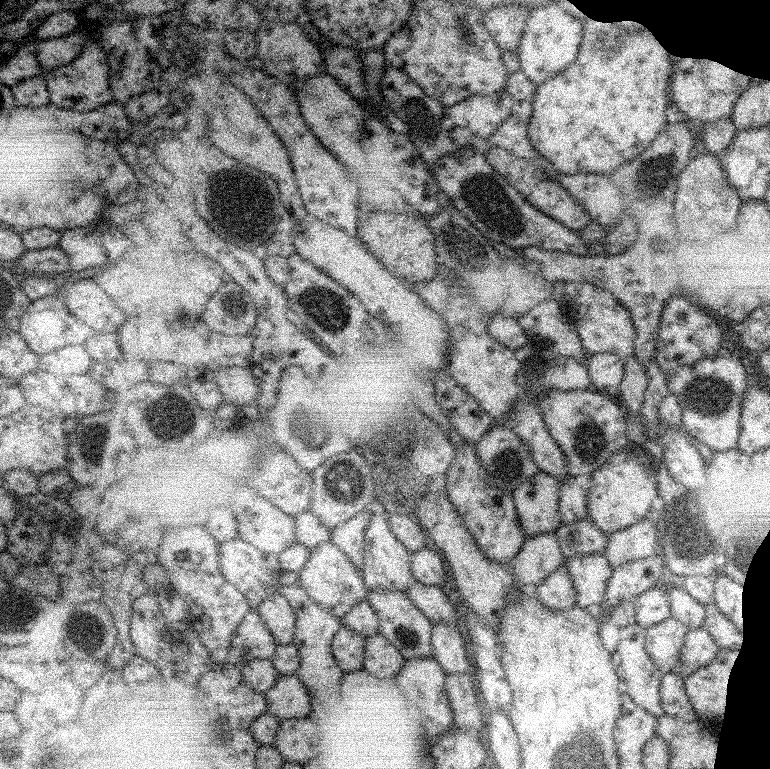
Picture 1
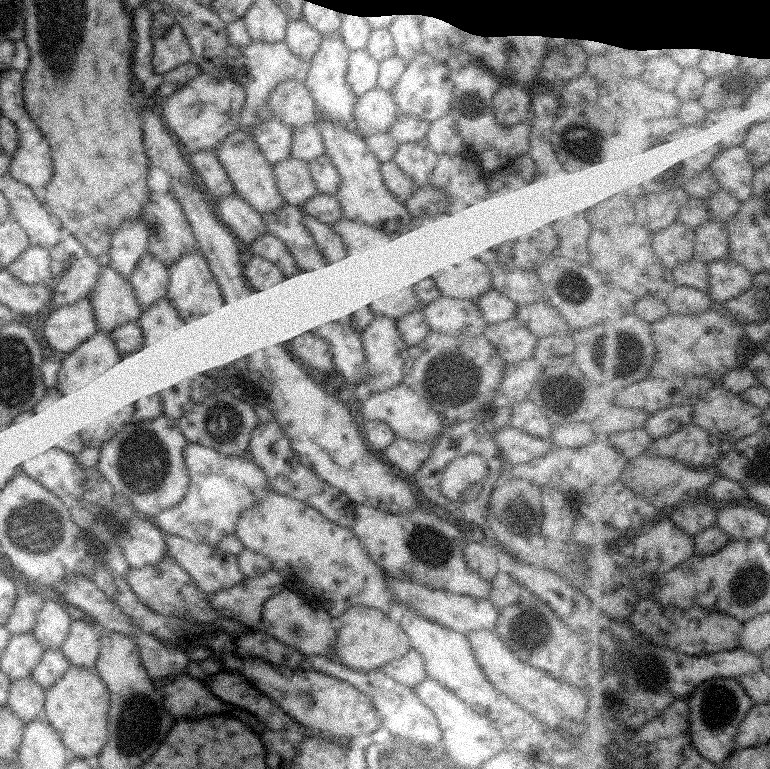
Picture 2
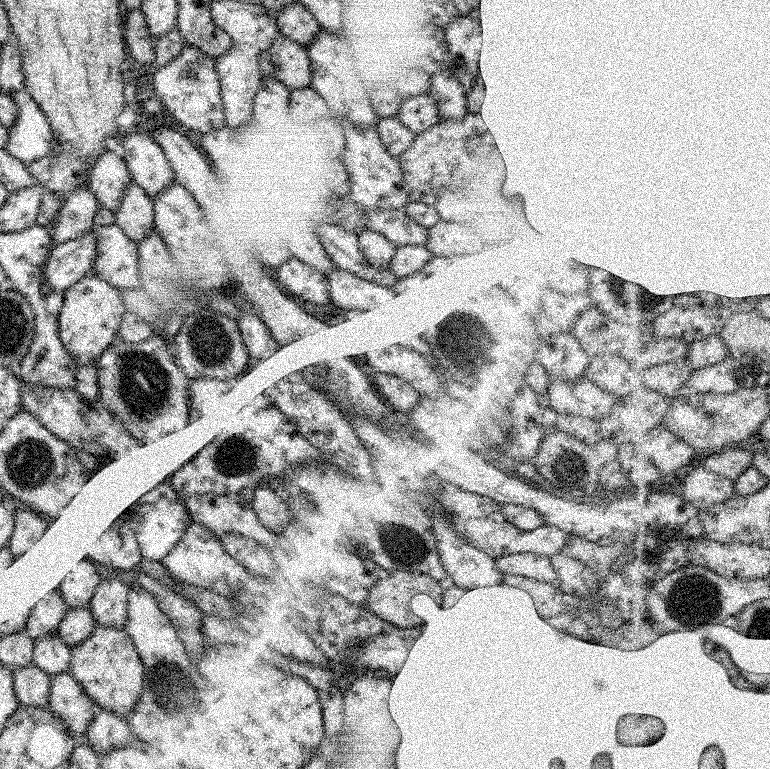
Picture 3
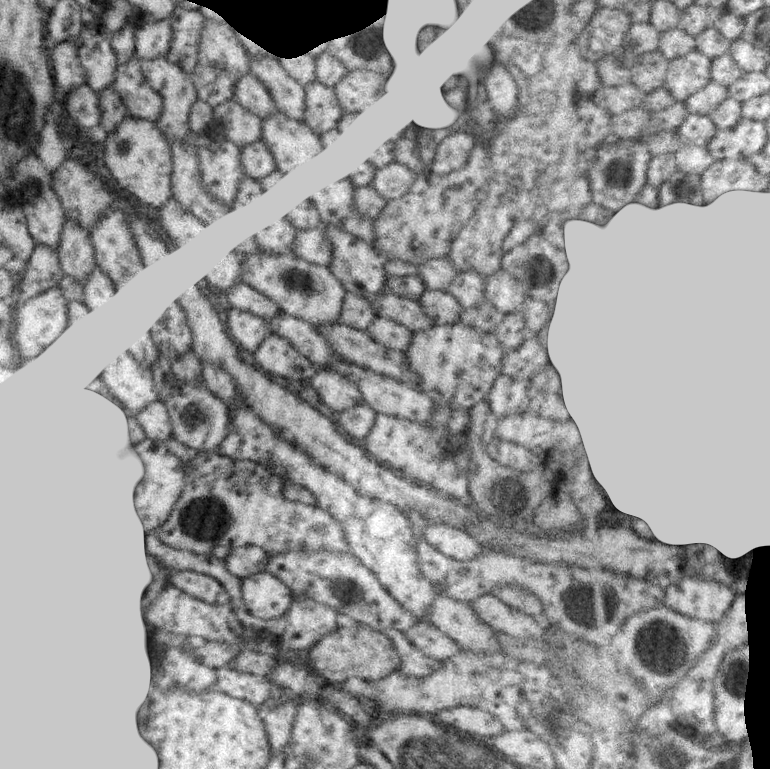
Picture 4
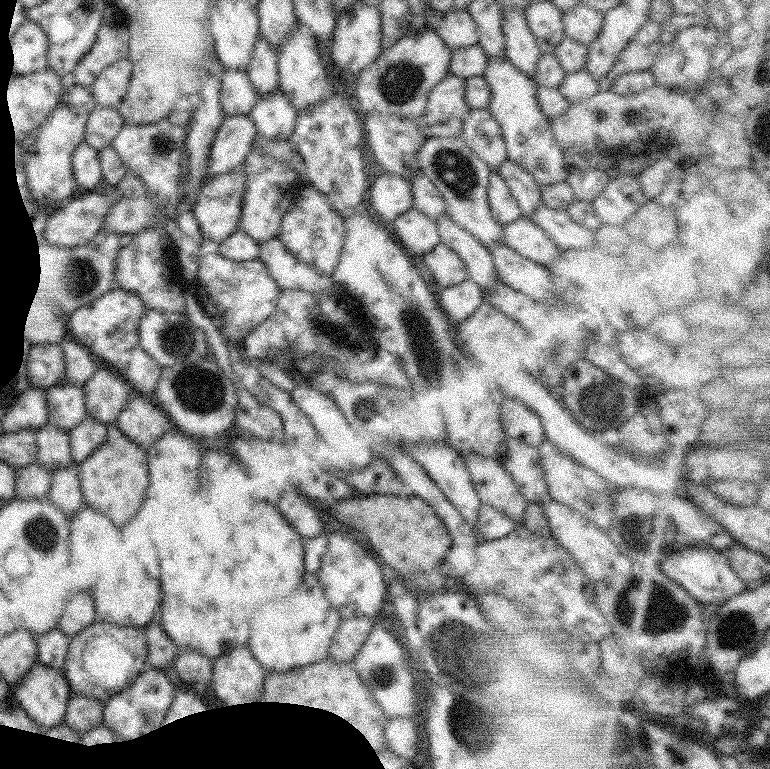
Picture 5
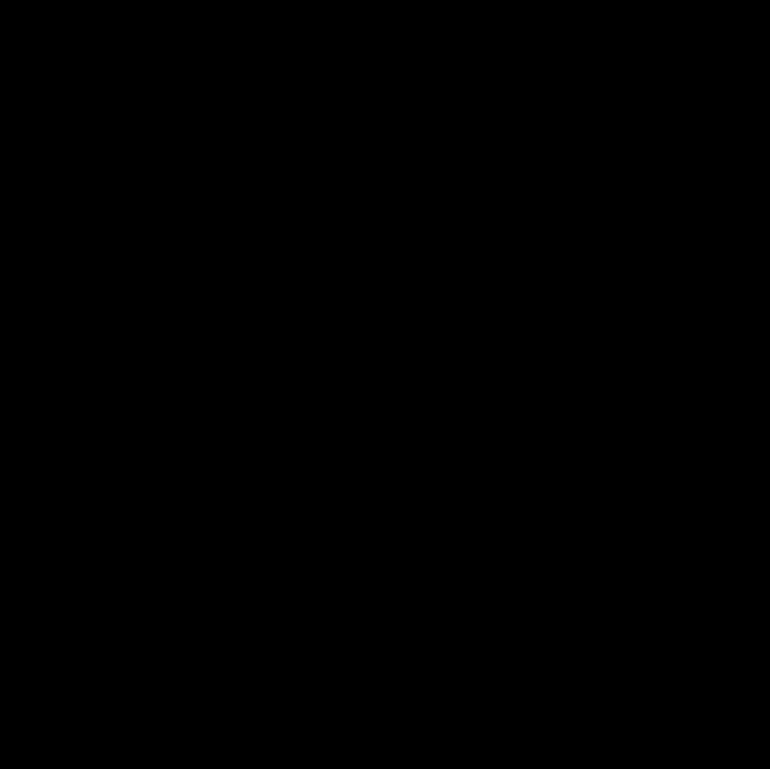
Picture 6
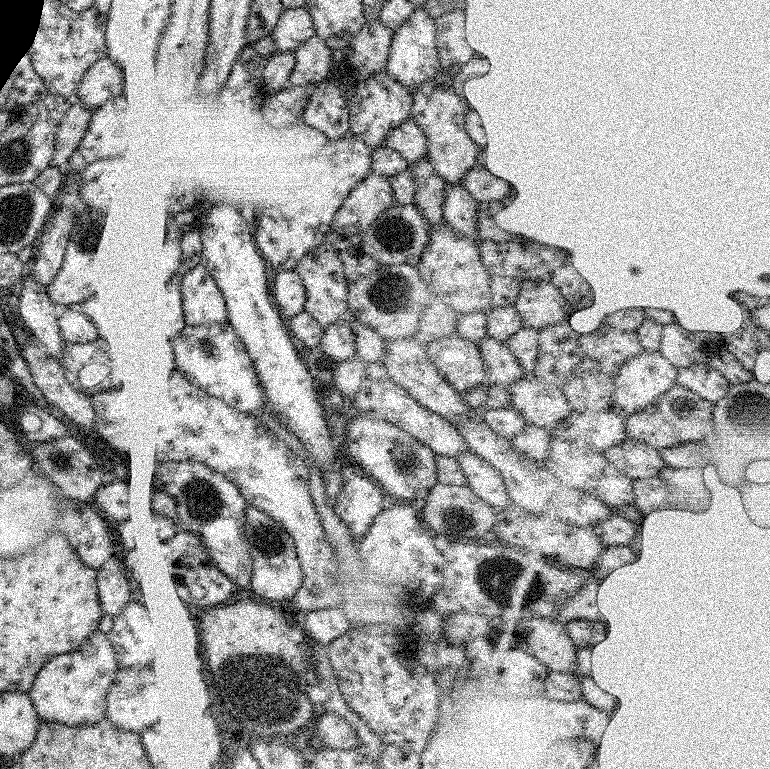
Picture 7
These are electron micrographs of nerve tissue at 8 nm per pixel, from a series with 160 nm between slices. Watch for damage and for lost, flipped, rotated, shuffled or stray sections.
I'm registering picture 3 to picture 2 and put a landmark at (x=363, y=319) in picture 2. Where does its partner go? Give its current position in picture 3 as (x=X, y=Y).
(x=350, y=244)

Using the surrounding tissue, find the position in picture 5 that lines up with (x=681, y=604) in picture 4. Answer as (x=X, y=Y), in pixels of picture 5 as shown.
(x=737, y=562)

